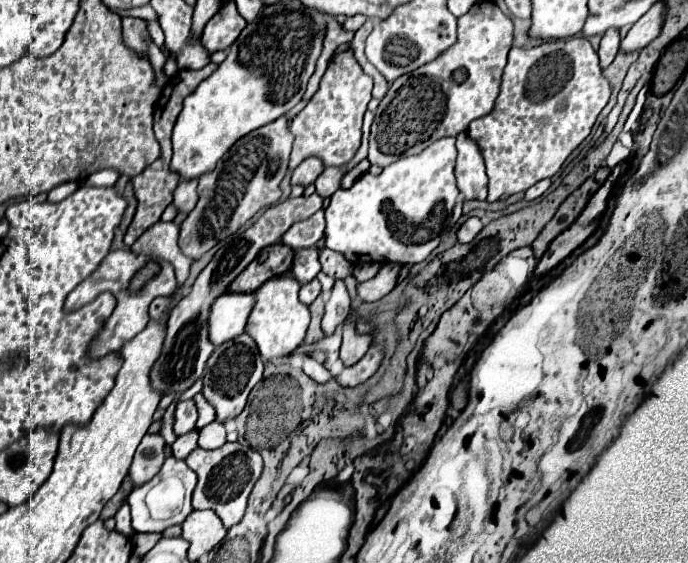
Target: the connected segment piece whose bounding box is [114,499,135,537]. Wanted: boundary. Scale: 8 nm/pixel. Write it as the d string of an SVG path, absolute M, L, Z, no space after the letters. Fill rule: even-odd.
M127 499L124 500L124 503L122 503L114 518L116 520L116 530L118 532L129 537L135 533L131 525L130 508Z

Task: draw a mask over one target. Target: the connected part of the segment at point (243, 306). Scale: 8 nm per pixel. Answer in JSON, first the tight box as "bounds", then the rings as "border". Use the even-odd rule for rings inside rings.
{"bounds":[210,293,256,347],"border":[[[224,293],[224,297],[216,299],[210,313],[210,341],[218,347],[228,339],[244,333],[246,321],[250,317],[252,307],[256,305],[254,293]]]}

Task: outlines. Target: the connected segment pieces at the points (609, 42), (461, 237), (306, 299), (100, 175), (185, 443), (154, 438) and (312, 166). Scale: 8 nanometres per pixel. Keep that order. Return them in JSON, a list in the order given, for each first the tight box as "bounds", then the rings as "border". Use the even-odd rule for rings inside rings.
[{"bounds":[598,29,620,67],"border":[[[608,29],[600,41],[600,49],[598,49],[598,57],[600,57],[600,67],[608,67],[616,53],[618,53],[618,47],[620,47],[620,31],[618,29]]]},{"bounds":[458,217,484,243],"border":[[[470,217],[460,229],[458,229],[458,241],[460,243],[472,243],[476,239],[476,235],[482,231],[484,223],[478,217]]]},{"bounds":[300,279,320,305],"border":[[[318,279],[310,281],[308,285],[302,285],[302,289],[300,289],[300,301],[304,305],[310,305],[318,295],[320,295],[320,281]]]},{"bounds":[84,169,120,187],"border":[[[102,169],[102,171],[96,171],[92,173],[84,185],[98,185],[98,187],[112,187],[116,181],[118,181],[120,173],[116,173],[116,169]]]},{"bounds":[172,433,198,459],"border":[[[198,433],[180,435],[172,445],[172,453],[176,453],[176,457],[180,459],[186,459],[196,449],[196,441],[198,441]]]},{"bounds":[130,435,164,487],"border":[[[144,435],[142,445],[134,455],[134,463],[130,467],[130,477],[134,487],[150,481],[164,463],[164,437],[162,435]]]},{"bounds":[292,157,324,185],"border":[[[308,157],[304,163],[296,167],[292,173],[292,185],[310,185],[318,179],[318,175],[324,171],[324,163],[320,157]]]}]

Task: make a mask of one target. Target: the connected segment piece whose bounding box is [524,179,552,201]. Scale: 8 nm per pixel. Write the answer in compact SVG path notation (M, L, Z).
M544 179L544 181L540 181L540 183L536 183L536 185L532 185L528 191L526 191L526 201L534 201L534 199L538 199L538 197L542 197L546 191L548 191L548 187L552 185L552 181L550 179Z

